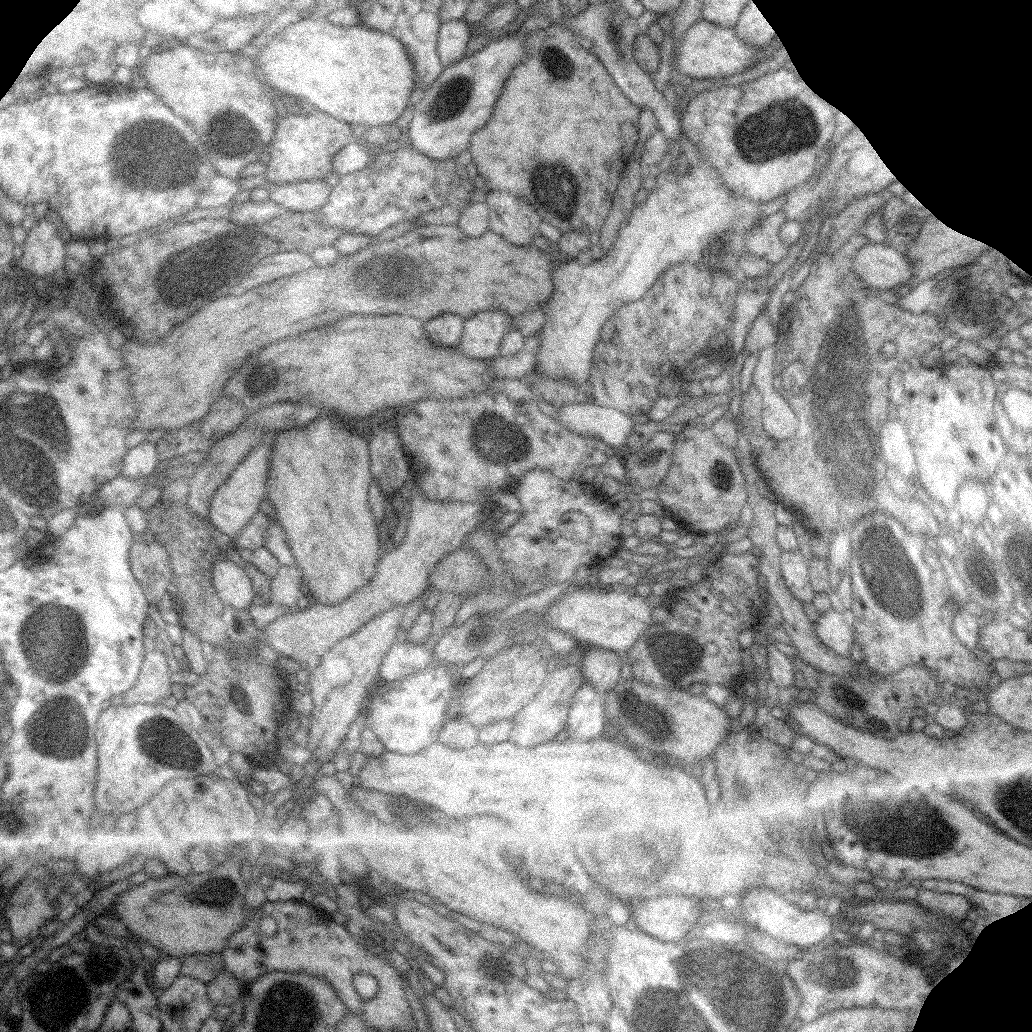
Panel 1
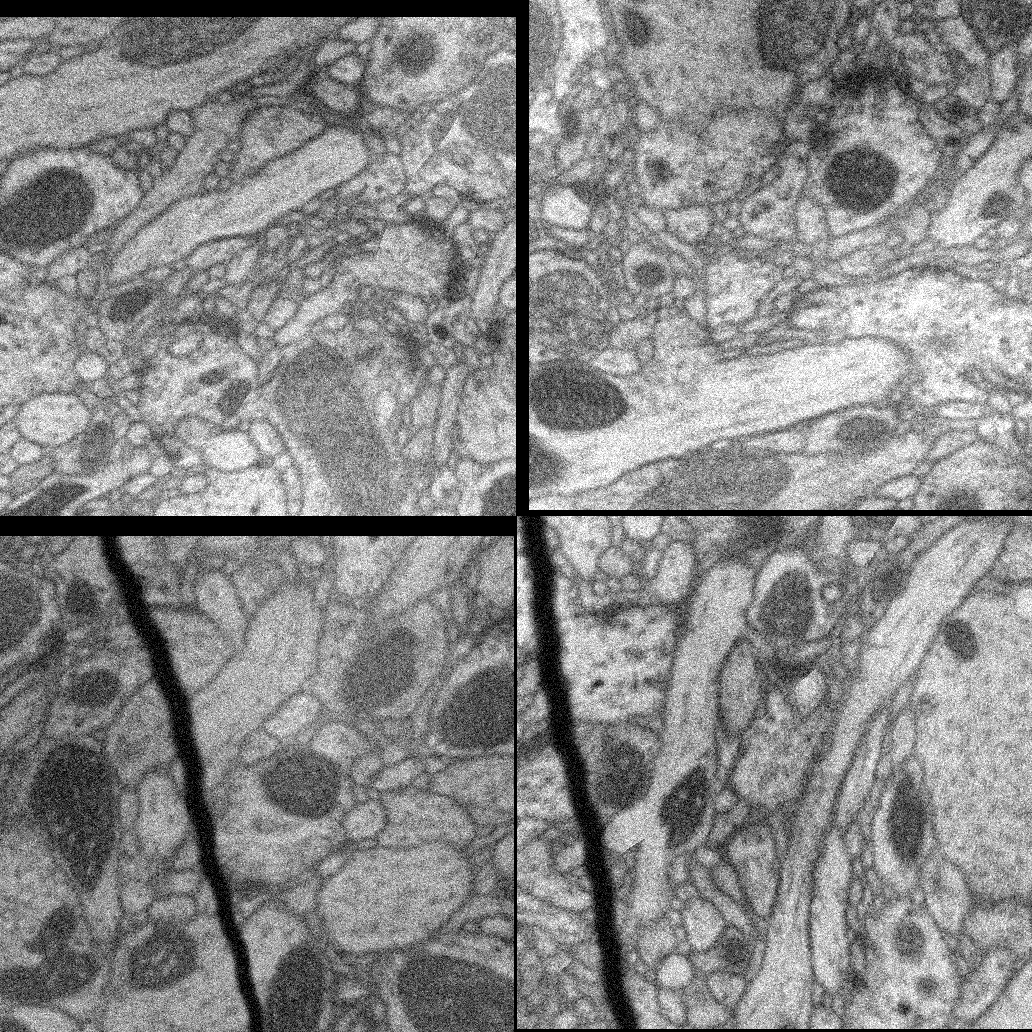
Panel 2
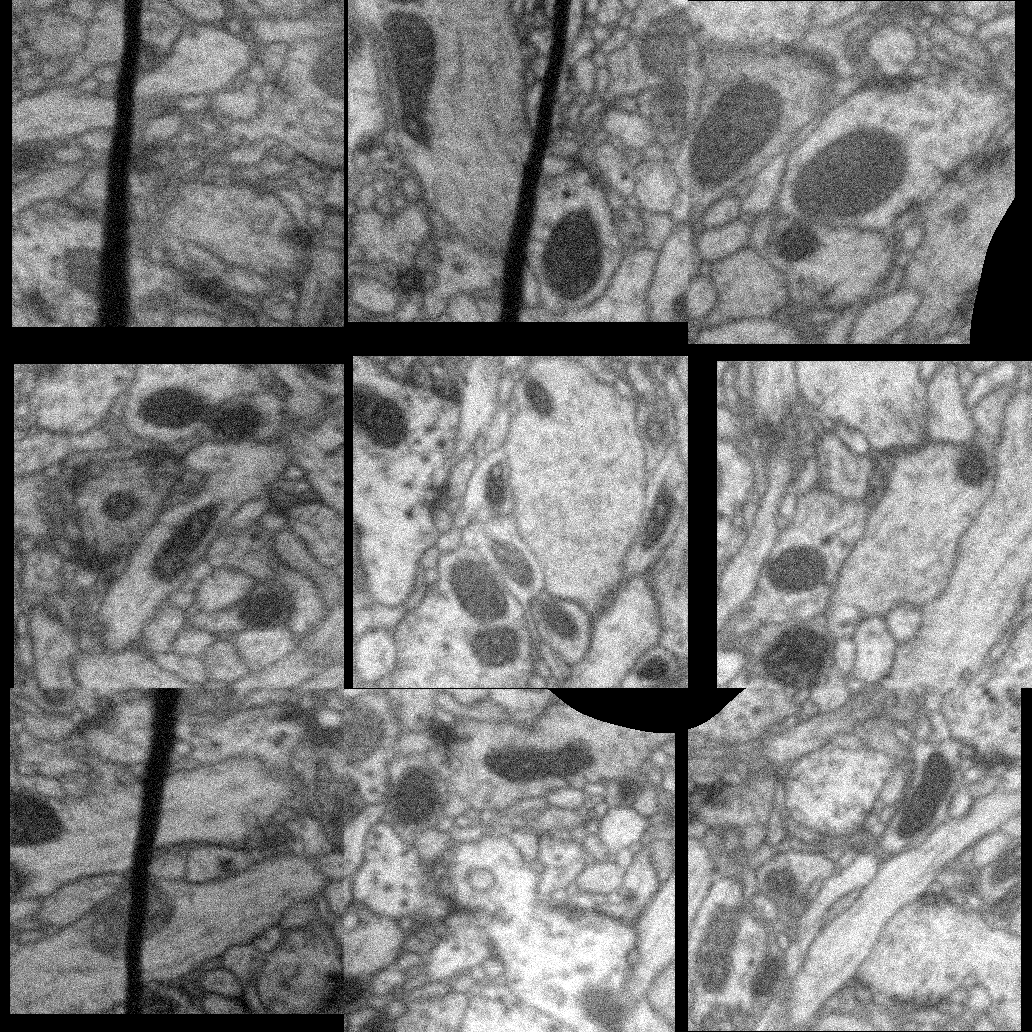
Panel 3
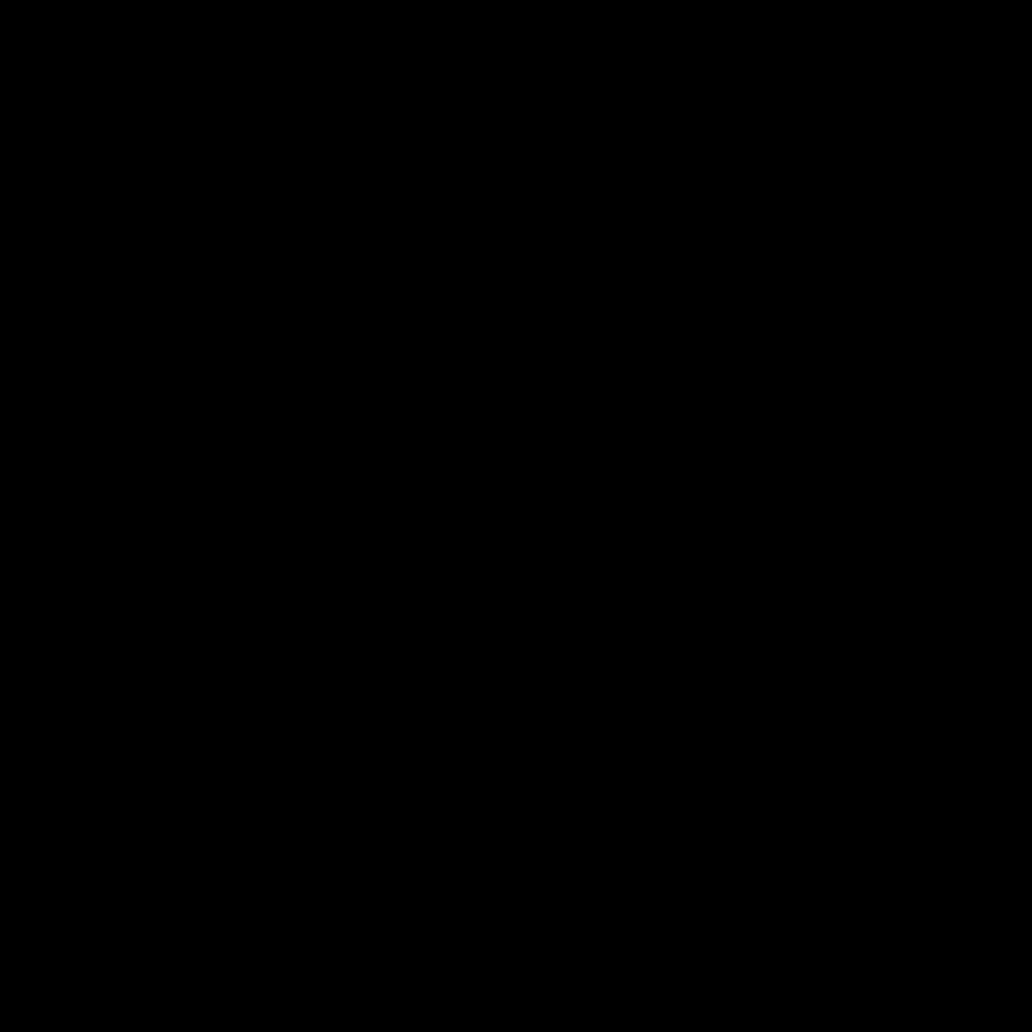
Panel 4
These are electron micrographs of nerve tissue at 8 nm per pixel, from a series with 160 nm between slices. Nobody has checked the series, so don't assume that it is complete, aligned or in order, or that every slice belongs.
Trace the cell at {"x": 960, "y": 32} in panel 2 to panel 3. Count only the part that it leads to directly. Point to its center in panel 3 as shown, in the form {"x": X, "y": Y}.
{"x": 634, "y": 130}

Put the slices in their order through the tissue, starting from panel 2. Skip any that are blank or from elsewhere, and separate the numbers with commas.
2, 3, 1

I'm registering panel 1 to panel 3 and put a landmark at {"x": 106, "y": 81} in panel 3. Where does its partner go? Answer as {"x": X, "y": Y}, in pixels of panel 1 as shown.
{"x": 745, "y": 696}

